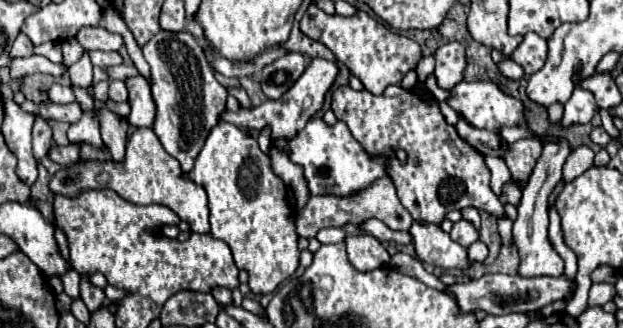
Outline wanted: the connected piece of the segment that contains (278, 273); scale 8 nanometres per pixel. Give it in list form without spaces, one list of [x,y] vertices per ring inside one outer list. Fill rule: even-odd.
[[[218,121],[198,153],[194,169],[184,177],[206,189],[210,203],[210,233],[230,245],[238,269],[250,273],[248,283],[254,293],[272,293],[282,281],[294,275],[300,255],[296,247],[296,213],[288,207],[284,183],[272,175],[268,157],[260,151],[254,137],[228,121]]]

